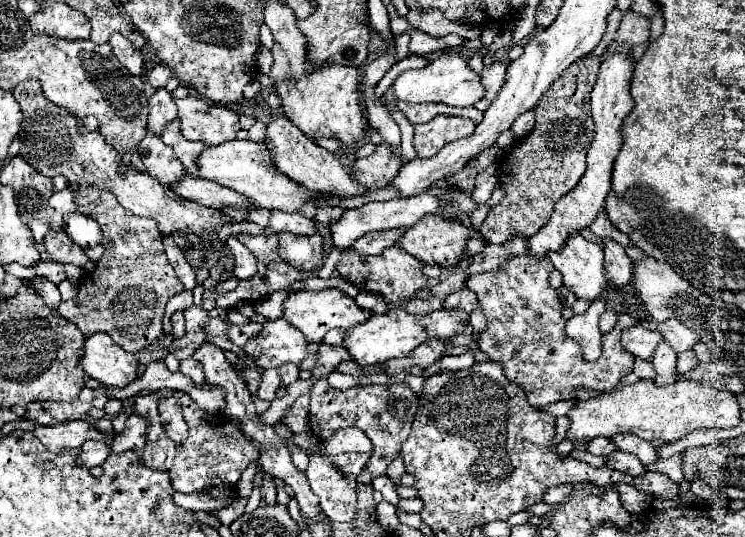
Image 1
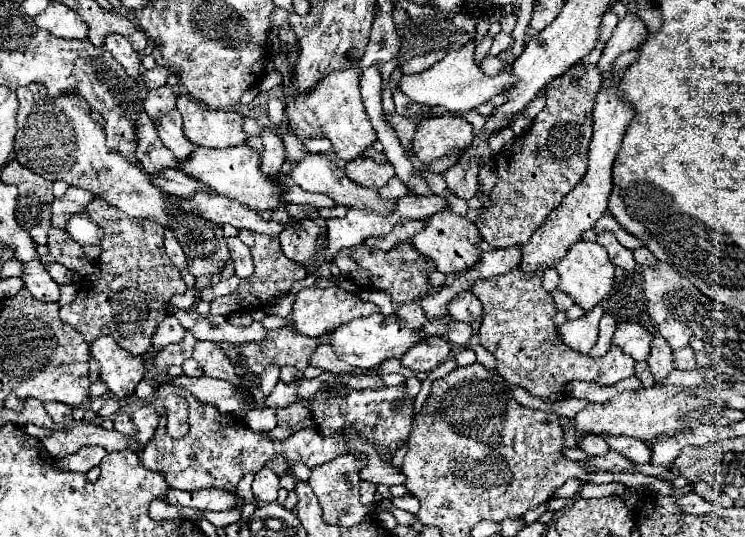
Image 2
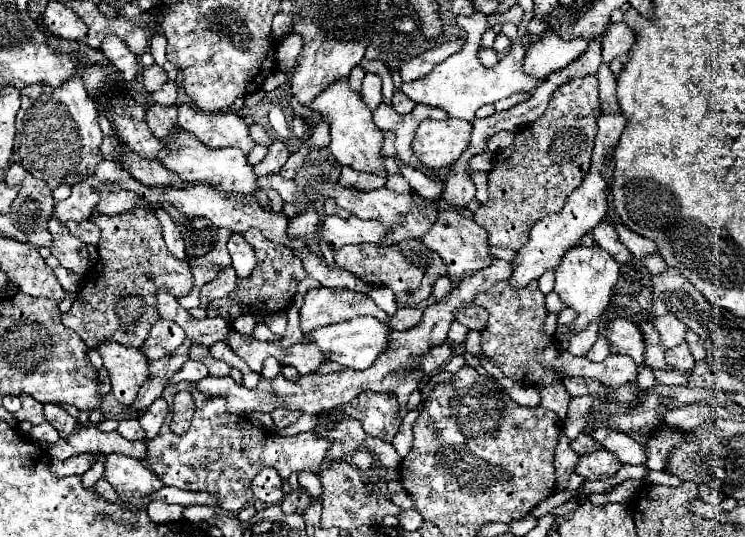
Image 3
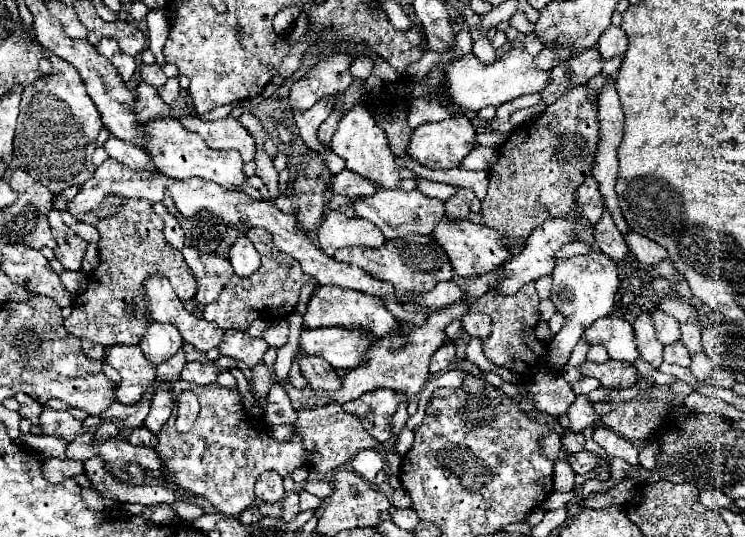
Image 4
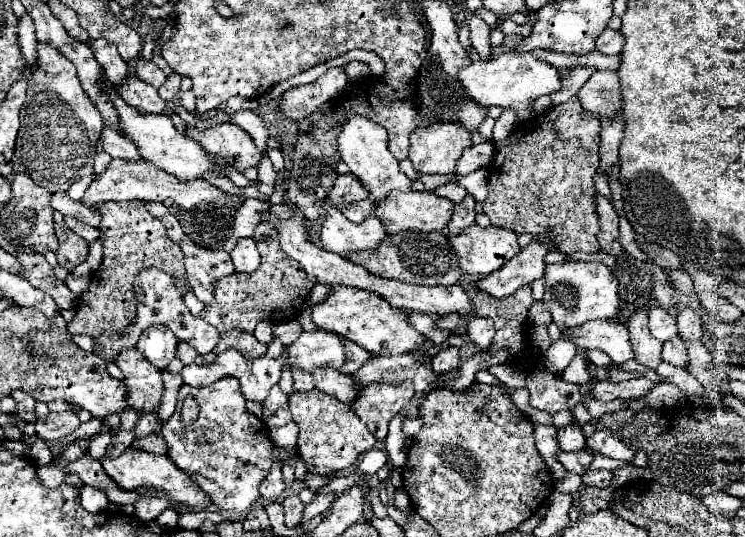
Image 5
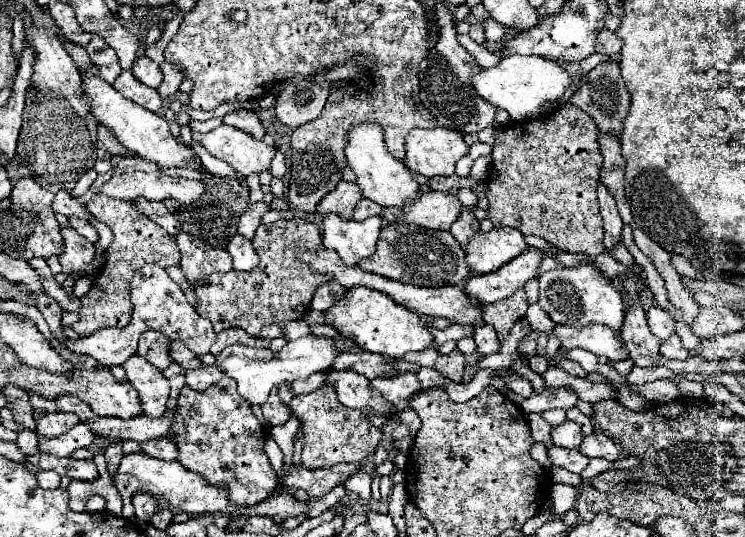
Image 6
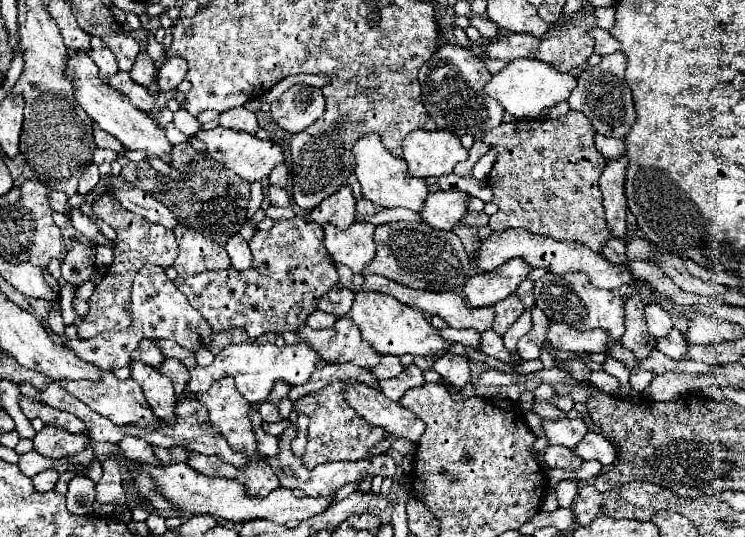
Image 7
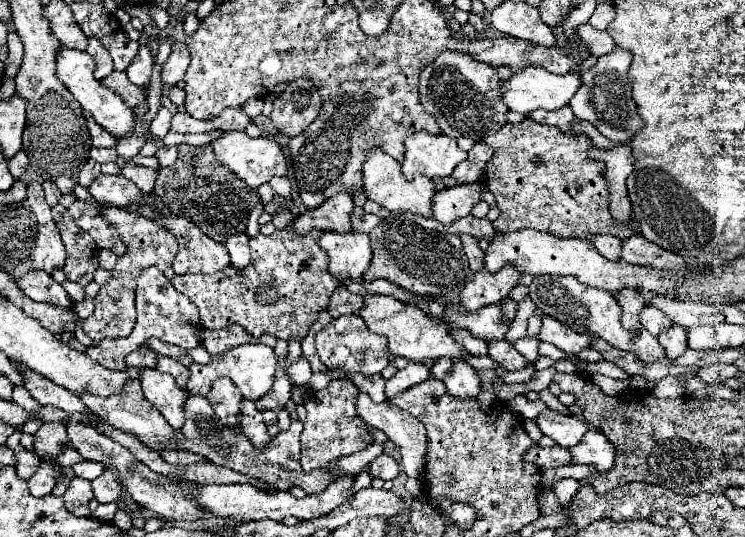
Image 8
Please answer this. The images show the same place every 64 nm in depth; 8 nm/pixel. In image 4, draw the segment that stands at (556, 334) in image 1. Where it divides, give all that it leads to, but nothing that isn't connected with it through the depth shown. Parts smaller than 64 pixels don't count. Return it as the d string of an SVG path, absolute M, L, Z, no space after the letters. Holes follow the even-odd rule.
M526 284L512 296L502 296L498 292L486 292L476 298L476 302L470 304L470 310L480 310L482 314L488 314L492 318L492 334L488 340L484 340L484 354L490 362L504 366L518 374L520 378L528 380L536 372L550 372L548 364L548 348L540 344L534 336L534 326L540 320L538 314L538 294L534 290L534 284ZM608 360L604 364L584 362L582 374L600 380L604 388L628 388L634 382L638 382L636 368L632 368L630 362L618 362L618 360Z

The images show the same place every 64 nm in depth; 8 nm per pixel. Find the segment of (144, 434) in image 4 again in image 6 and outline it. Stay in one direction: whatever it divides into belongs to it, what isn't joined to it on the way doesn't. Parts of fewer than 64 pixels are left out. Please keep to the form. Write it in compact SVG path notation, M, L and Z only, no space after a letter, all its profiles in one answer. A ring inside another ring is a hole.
M148 440L140 444L144 452L152 458L162 458L162 460L176 460L176 446L170 440Z

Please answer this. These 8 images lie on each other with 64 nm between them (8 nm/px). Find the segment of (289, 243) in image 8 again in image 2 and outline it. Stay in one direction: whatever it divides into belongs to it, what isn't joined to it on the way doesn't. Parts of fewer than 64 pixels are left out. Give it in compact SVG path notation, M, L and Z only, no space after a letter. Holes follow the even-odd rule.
M240 230L240 240L244 244L250 246L252 250L252 258L254 258L254 274L246 280L240 280L240 286L236 292L228 294L228 296L222 296L222 298L216 298L212 300L212 308L210 308L210 314L224 314L224 316L230 316L230 314L236 314L236 312L250 312L250 310L264 310L268 308L278 296L286 294L292 284L296 280L302 280L308 276L306 268L302 264L296 264L294 260L288 260L280 248L280 240L278 238L272 238L272 236L264 236L264 234L256 234L252 230Z

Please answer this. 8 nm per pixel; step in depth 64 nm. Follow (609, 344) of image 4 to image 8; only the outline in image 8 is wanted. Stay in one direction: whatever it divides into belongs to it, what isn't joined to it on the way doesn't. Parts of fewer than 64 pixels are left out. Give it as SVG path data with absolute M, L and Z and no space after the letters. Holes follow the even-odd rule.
M542 316L542 328L538 332L538 340L554 344L556 348L560 348L562 352L566 352L570 356L570 354L578 354L584 348L588 348L590 342L594 340L594 334L588 334L588 336L576 334L574 330L560 324L552 316Z

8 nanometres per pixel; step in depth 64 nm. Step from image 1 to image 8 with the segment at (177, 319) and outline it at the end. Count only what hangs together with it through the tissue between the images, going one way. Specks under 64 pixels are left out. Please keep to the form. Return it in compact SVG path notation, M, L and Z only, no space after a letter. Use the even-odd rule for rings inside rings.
M142 348L142 350L134 350L132 354L128 354L124 358L124 364L130 366L138 366L138 368L156 368L156 352Z

